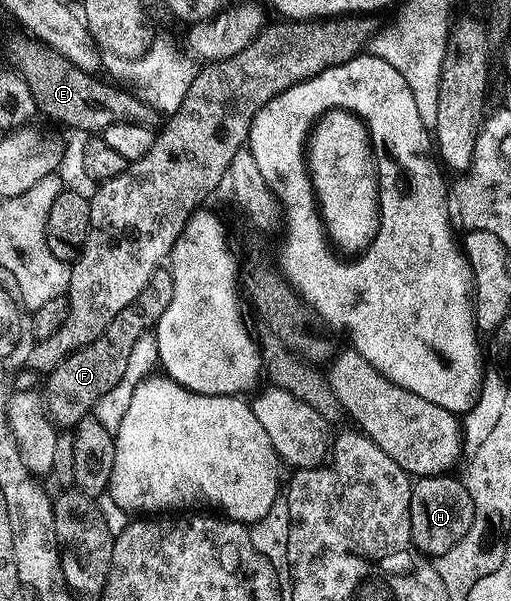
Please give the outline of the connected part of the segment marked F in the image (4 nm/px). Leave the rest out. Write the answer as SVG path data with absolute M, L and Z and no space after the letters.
M160 270L153 274L149 286L137 294L137 298L93 342L89 342L81 350L69 354L46 377L47 410L51 413L56 425L63 430L74 429L81 418L92 415L95 403L113 386L121 382L125 374L125 366L129 366L133 346L137 338L141 338L148 330L154 329L155 323L165 314L165 310L173 302L173 278L170 271Z

